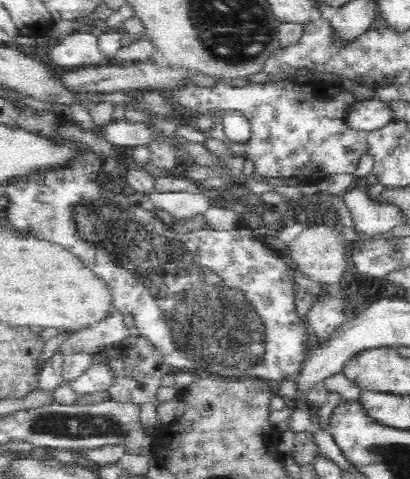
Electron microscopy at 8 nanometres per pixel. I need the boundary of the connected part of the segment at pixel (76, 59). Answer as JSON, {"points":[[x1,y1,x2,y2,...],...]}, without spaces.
{"points":[[80,30,65,34,48,53,53,62,62,68,84,68,103,63,98,50,98,37]]}

